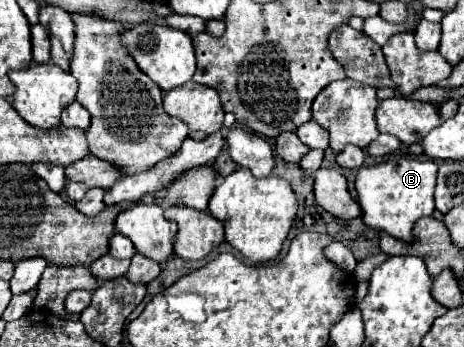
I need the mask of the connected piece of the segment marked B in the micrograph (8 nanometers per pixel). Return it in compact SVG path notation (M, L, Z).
M393 154L385 162L379 162L375 166L363 166L357 172L355 180L357 202L363 208L363 222L371 228L391 234L397 240L411 242L413 224L423 216L431 216L435 210L435 178L437 162L429 158L415 158L409 154Z

